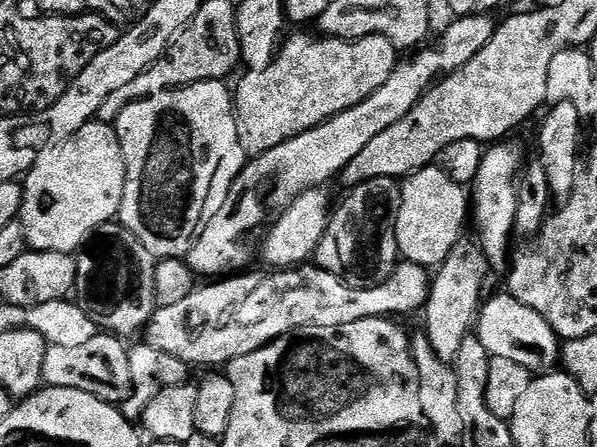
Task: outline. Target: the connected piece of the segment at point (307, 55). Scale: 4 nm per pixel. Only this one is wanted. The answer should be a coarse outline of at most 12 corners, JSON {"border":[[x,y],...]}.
{"border":[[385,36],[288,37],[246,71],[237,122],[271,150],[391,78]]}

